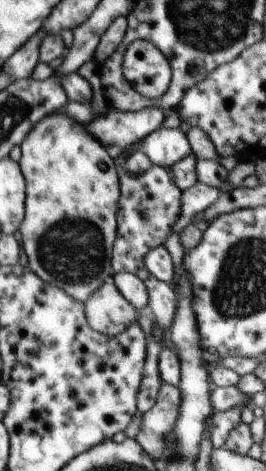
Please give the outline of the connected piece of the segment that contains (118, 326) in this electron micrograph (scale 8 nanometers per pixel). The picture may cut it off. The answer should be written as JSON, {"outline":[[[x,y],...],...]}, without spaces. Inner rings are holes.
{"outline":[[[111,281],[101,285],[84,305],[88,323],[98,333],[114,337],[138,323],[137,309]]]}

